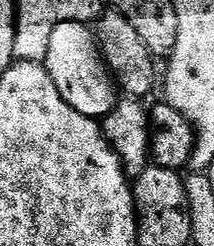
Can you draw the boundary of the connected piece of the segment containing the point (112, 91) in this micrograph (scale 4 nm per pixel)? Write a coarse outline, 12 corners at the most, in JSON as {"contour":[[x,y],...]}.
{"contour":[[59,24],[43,64],[79,114],[103,120],[116,81],[90,25]]}

